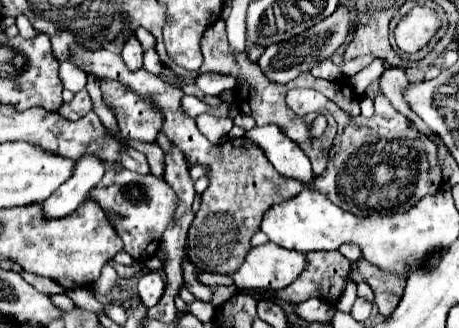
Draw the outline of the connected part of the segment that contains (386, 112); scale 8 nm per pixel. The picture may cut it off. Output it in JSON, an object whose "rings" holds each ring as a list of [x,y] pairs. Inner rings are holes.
{"rings":[[[292,88],[286,94],[286,102],[298,116],[326,110],[338,122],[338,134],[336,134],[336,140],[334,140],[336,150],[330,156],[326,172],[314,180],[314,190],[322,192],[336,206],[340,206],[340,208],[344,208],[352,214],[396,214],[396,212],[408,210],[422,196],[434,194],[442,188],[442,176],[440,176],[440,168],[436,164],[436,146],[434,146],[434,142],[430,142],[424,134],[412,132],[408,128],[410,120],[406,116],[402,116],[400,112],[396,112],[392,108],[390,100],[384,94],[376,96],[374,114],[370,118],[348,116],[336,104],[332,104],[326,96],[322,96],[316,90],[308,90],[308,88]]]}

